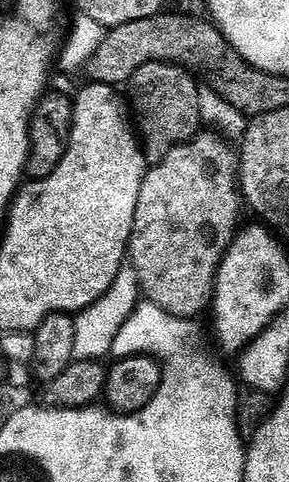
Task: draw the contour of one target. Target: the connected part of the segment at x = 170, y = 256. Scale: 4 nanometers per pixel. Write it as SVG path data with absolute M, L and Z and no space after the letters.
M213 135L195 136L189 144L172 149L147 171L140 190L140 202L136 202L134 229L130 235L128 260L138 275L141 295L168 314L183 318L198 318L205 308L207 311L211 307L218 268L239 227L240 160L235 151L233 154L226 146L227 141L221 135Z

